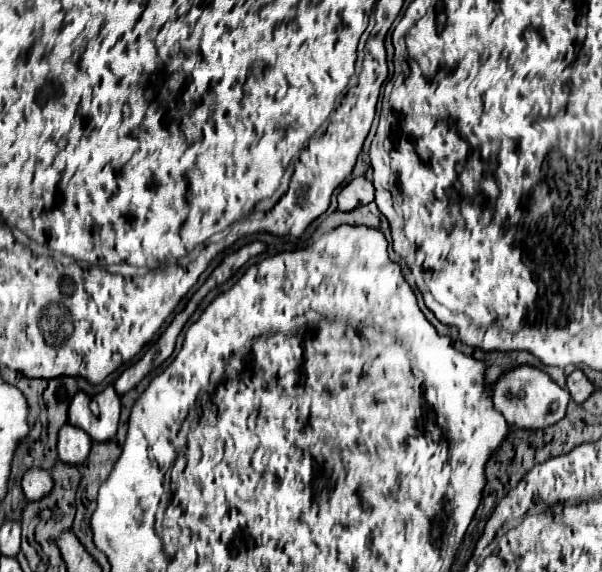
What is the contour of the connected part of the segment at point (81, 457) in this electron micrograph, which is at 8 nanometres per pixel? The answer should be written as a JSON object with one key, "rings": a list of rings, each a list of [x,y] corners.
{"rings":[[[65,422],[59,430],[57,438],[57,454],[59,460],[71,462],[71,464],[83,464],[89,454],[89,442],[91,438],[71,422]]]}

